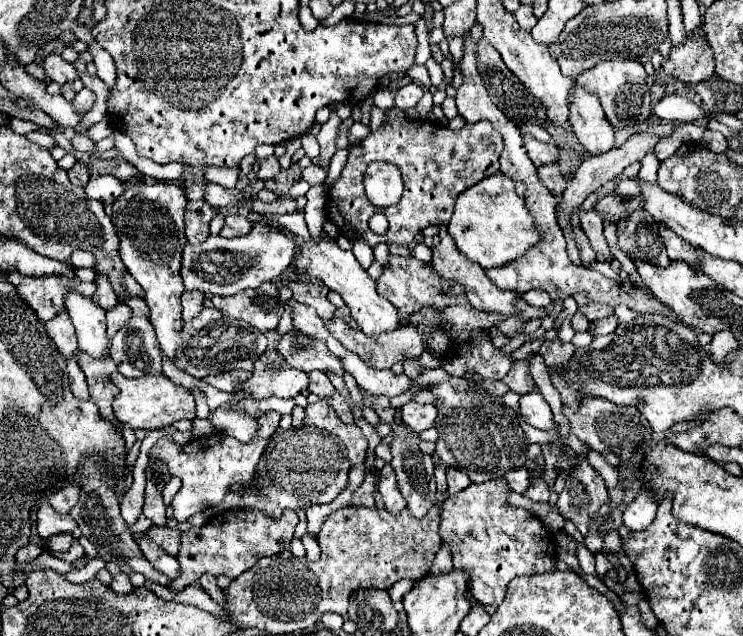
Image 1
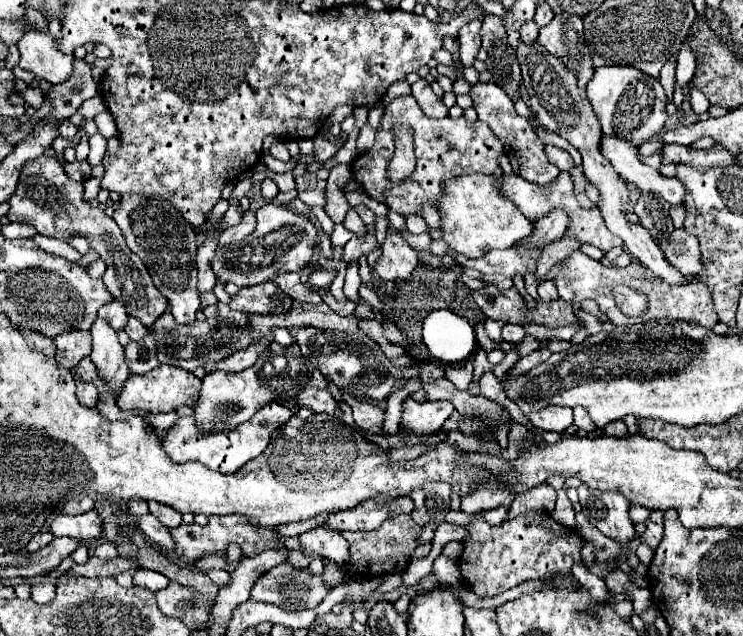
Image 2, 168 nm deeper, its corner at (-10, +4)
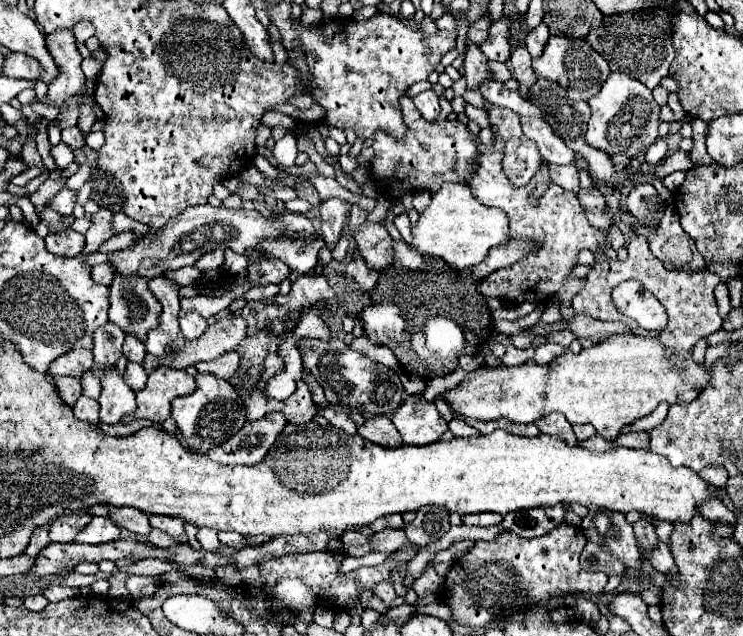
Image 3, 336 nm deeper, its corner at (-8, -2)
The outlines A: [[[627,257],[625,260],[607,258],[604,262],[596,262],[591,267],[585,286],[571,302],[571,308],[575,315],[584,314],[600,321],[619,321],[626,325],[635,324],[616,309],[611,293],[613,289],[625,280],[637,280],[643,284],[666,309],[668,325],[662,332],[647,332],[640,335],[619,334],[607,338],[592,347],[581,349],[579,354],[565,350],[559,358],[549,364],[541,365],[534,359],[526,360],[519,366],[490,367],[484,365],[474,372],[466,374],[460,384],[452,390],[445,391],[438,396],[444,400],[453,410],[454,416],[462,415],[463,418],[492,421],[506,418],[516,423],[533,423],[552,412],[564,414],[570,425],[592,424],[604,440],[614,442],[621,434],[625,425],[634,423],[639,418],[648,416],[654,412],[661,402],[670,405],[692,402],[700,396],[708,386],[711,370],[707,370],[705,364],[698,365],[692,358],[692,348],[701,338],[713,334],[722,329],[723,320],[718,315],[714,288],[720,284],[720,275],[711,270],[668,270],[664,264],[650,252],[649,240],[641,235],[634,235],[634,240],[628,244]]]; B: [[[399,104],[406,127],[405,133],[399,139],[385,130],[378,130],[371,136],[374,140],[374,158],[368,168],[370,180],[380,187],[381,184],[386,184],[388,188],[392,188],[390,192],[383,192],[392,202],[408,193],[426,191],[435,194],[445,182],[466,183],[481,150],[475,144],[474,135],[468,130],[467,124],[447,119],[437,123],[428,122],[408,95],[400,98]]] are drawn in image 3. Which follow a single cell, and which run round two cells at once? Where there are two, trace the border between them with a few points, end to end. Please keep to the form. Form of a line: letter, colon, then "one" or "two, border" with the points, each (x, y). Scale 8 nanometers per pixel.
A: two, border (647, 333), (650, 337), (657, 337), (662, 344), (676, 352), (691, 349)
B: one

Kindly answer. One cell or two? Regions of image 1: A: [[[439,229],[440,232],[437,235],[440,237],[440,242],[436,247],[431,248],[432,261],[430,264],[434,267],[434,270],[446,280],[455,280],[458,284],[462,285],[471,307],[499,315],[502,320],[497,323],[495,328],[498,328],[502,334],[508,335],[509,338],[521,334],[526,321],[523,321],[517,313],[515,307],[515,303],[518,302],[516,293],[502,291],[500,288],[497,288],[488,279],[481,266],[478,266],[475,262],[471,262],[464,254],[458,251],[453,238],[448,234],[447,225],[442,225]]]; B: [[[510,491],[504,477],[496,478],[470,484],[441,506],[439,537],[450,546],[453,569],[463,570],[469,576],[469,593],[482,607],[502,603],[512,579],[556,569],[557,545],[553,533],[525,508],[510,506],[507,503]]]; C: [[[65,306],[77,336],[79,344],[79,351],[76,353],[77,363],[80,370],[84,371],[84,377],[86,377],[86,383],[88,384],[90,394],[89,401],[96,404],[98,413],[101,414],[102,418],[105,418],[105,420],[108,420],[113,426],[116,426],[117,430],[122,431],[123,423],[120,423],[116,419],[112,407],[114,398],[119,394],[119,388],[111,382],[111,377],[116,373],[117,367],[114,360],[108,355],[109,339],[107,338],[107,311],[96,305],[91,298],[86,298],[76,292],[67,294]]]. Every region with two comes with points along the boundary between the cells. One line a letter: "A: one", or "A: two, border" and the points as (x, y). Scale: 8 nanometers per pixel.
A: one
B: one
C: two, border (78, 352), (82, 351), (98, 358), (107, 355)

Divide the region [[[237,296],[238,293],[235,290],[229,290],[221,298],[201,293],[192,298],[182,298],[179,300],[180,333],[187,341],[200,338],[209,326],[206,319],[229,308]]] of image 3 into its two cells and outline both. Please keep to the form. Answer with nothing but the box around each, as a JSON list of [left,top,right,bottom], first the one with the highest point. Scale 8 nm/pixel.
[[179,290,238,319],[179,312,209,341]]

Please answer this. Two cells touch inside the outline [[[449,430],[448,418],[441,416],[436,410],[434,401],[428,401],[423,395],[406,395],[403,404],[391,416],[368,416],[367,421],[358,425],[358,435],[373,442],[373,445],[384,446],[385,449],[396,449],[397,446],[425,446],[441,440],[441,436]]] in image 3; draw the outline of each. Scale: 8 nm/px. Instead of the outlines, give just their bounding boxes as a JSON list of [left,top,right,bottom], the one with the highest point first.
[[391,395,449,446],[358,416,403,449]]

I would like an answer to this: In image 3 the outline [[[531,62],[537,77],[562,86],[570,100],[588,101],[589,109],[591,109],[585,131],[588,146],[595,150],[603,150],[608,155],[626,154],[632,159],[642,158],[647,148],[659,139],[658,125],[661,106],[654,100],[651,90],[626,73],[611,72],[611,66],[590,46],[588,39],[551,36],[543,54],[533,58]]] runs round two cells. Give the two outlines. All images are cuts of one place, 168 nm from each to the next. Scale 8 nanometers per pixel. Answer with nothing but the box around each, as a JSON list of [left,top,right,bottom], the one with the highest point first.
[[531,36,611,101],[585,72,661,159]]

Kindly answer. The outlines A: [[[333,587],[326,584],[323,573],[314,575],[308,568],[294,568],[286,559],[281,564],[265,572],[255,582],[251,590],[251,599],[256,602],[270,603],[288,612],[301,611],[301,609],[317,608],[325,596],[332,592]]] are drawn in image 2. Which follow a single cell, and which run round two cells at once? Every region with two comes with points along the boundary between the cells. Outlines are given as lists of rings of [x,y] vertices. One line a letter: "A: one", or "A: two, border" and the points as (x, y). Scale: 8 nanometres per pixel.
A: one

